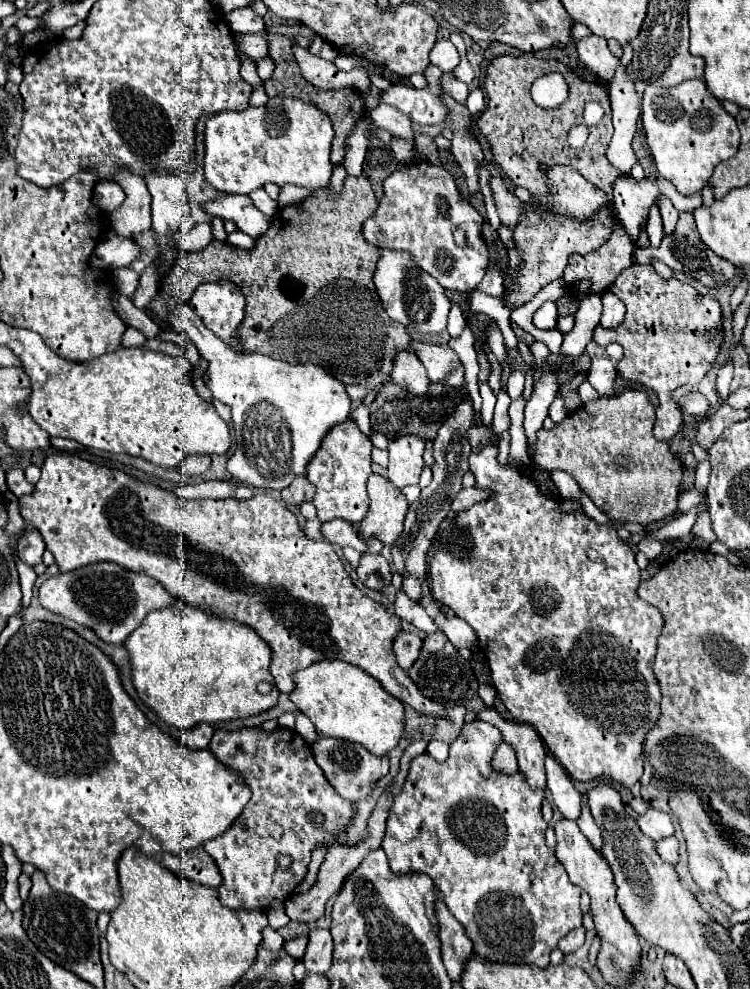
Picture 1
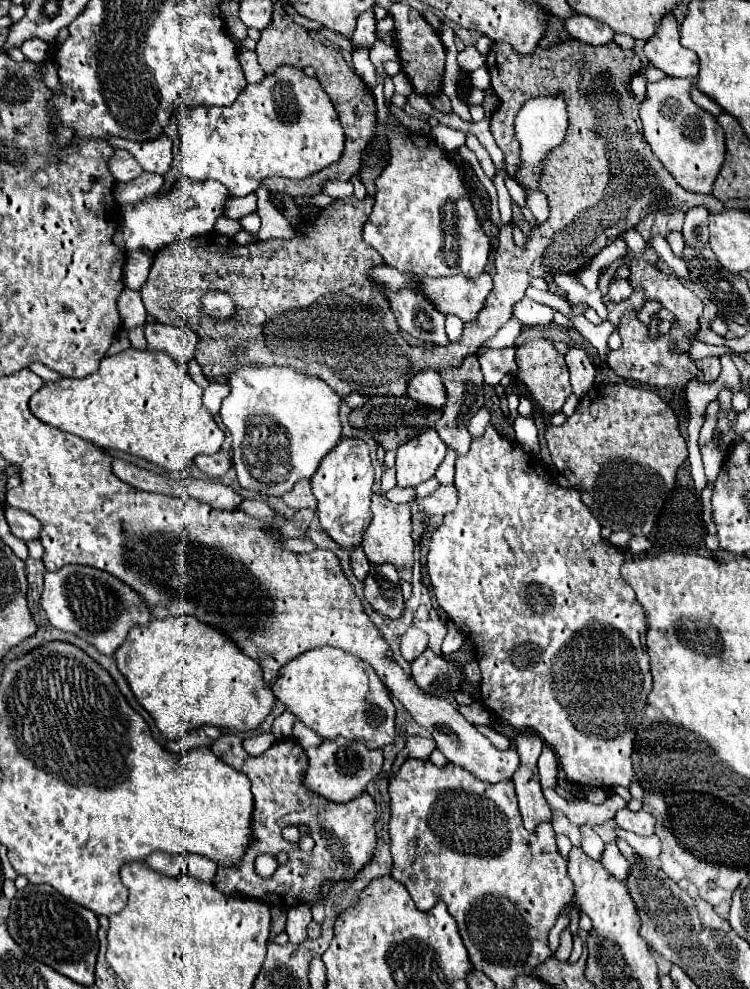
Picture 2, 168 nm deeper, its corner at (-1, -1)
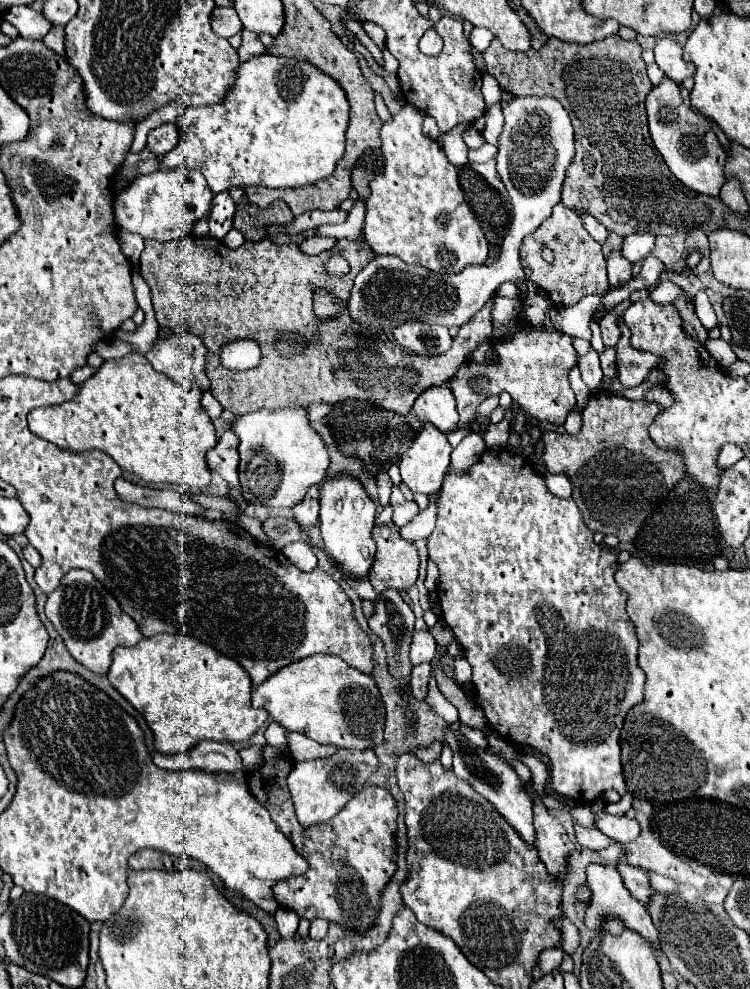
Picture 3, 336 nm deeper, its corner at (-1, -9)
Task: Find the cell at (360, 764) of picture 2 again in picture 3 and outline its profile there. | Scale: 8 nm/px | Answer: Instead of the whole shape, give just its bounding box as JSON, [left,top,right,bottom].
[287,749,379,827]

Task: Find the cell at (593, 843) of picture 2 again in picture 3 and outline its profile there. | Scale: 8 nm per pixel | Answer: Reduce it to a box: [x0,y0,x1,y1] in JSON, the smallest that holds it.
[584,863,659,951]

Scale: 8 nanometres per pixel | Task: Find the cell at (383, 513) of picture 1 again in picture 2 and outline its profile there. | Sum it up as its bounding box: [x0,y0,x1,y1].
[363,493,415,569]

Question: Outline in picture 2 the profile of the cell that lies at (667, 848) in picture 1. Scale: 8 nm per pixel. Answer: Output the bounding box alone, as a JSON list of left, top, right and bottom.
[615,829,661,859]

